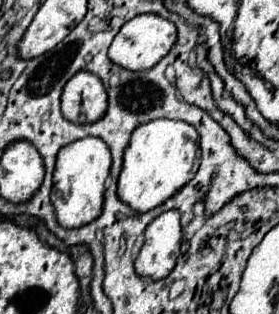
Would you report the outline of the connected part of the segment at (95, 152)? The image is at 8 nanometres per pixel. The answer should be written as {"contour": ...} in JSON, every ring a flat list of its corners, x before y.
{"contour":[[84,137,64,145,56,155,52,205,62,227,82,227,92,223,104,207,104,181,110,175,110,149,100,137]]}

